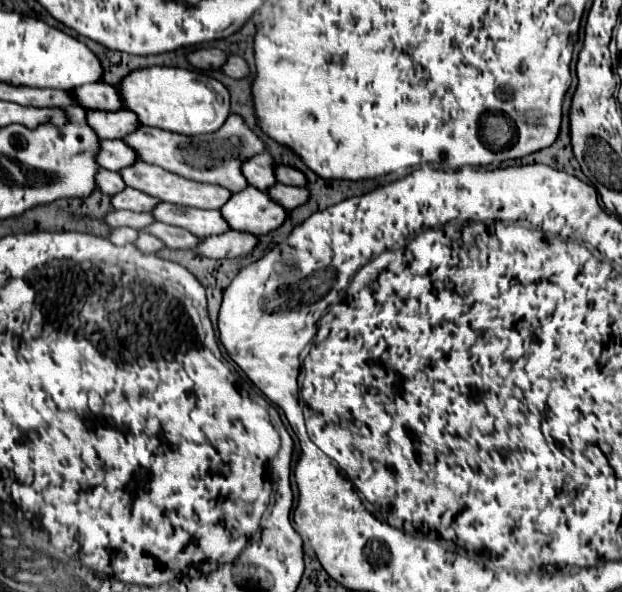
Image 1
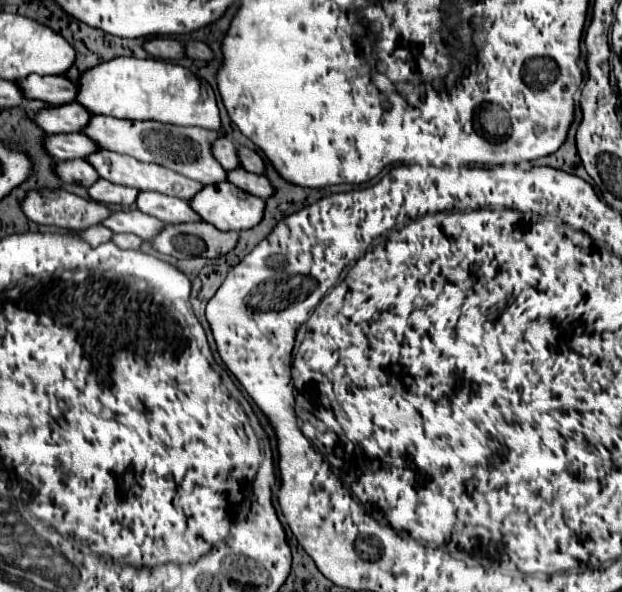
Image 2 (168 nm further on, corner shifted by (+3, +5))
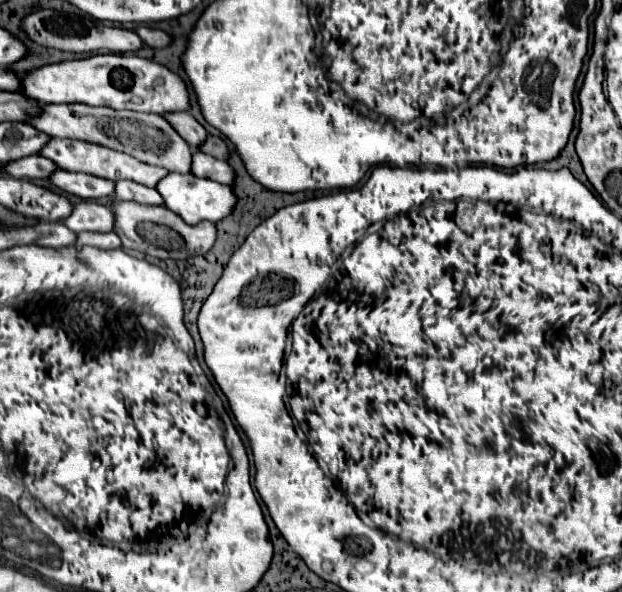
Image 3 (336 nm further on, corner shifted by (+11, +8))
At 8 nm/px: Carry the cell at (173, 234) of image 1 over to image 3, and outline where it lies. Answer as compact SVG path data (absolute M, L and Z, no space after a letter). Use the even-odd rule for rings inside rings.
M78 202L78 204L74 204L70 216L60 220L60 224L64 224L68 230L72 230L76 234L84 232L84 230L108 232L108 230L112 230L114 216L108 206L102 206L96 202Z

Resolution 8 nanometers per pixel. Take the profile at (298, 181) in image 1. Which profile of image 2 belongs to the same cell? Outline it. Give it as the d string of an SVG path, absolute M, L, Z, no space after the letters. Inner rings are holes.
M240 147L240 149L238 149L238 155L240 155L240 163L242 163L244 169L264 175L264 171L266 171L266 161L264 161L256 151L246 149L246 147Z

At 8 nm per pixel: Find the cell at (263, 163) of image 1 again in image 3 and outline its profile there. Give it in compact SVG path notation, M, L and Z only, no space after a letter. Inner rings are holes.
M168 112L164 118L170 122L170 126L188 142L188 146L194 150L206 140L206 130L192 118L188 112Z

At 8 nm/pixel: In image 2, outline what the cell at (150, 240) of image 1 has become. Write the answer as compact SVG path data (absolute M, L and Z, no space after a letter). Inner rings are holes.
M132 233L114 235L112 241L114 241L120 249L140 249L140 245L142 245L142 239L140 239L138 235L132 235Z

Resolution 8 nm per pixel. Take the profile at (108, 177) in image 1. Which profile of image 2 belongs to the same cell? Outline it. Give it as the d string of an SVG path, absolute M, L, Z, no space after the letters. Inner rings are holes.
M62 161L56 167L56 173L60 175L60 179L64 179L64 183L78 183L82 187L90 187L90 183L94 183L96 179L100 179L98 171L88 163L88 161Z

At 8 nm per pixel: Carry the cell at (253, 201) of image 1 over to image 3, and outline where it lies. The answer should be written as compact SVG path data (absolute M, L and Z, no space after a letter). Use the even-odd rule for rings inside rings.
M170 172L168 176L164 176L156 184L156 190L160 192L166 208L176 212L186 224L196 224L200 220L210 220L210 222L222 220L232 210L232 204L236 204L236 198L232 196L232 188L230 186L212 182L212 180L206 180L206 178L196 178L192 174Z

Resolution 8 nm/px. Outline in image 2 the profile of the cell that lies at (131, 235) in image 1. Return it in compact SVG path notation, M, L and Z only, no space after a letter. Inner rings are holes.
M96 225L96 227L88 227L84 231L80 231L80 237L84 237L88 243L92 243L92 247L98 247L102 243L108 243L112 239L112 231L104 225Z

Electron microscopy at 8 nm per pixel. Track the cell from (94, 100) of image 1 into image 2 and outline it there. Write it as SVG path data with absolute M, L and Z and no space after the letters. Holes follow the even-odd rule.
M28 75L28 79L18 81L20 89L28 95L28 99L40 99L52 105L64 105L72 103L78 97L80 87L76 81L70 81L68 77L54 77L54 75Z

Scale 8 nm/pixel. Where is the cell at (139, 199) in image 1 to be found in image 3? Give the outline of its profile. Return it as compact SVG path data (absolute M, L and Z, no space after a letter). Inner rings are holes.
M54 170L48 178L56 188L74 194L84 200L96 200L104 196L114 194L114 182L106 178L98 178L92 174L82 174L82 172L66 172L66 170Z

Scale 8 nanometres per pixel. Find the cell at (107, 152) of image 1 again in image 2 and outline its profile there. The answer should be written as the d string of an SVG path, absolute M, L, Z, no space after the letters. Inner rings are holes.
M64 133L64 135L48 135L46 137L48 153L58 161L68 159L86 159L92 153L100 151L94 139L82 133Z

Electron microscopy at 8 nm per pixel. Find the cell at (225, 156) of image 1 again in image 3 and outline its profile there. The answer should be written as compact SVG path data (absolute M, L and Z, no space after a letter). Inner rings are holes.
M44 104L40 114L30 116L26 124L52 138L76 138L84 142L94 142L108 146L112 150L126 152L146 164L166 168L168 172L190 172L192 152L190 146L180 138L180 134L158 114L144 114L134 110L114 110L114 108L96 108L88 104Z

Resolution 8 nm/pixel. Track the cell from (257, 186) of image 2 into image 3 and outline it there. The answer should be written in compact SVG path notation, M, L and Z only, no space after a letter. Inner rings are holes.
M200 150L192 152L192 174L198 178L216 180L226 186L232 184L232 168L228 168L228 164L224 160L218 160Z

